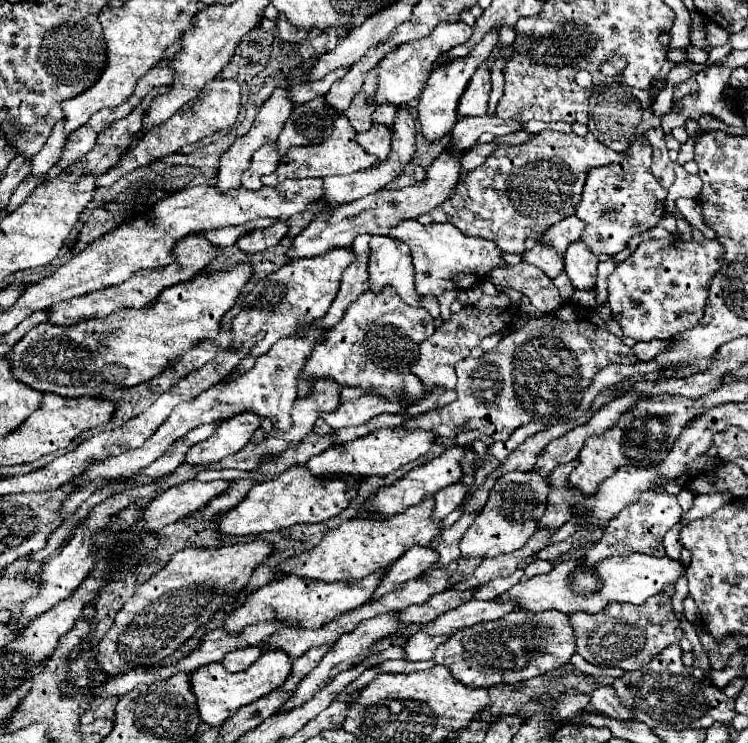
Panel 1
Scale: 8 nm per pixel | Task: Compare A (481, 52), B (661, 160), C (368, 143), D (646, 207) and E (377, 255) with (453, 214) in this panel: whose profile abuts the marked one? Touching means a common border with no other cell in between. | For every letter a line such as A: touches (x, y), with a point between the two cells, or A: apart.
A: apart
B: touches (603, 143)
C: apart
D: touches (585, 183)
E: apart

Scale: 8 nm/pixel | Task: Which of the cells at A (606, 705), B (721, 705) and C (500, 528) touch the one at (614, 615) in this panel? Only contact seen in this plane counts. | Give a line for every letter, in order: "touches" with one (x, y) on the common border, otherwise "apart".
A: apart
B: touches (652, 658)
C: apart

